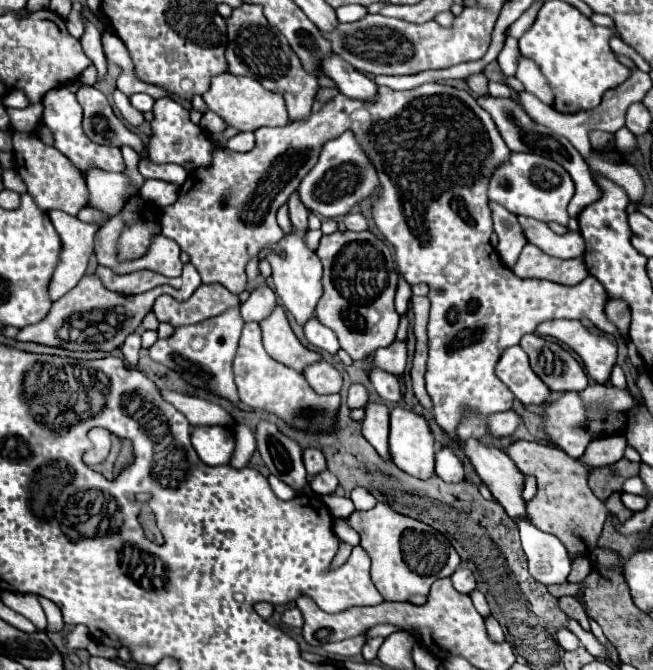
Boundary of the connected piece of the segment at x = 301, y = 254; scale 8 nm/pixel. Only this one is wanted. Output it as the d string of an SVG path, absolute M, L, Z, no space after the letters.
M293 231L289 235L285 235L279 241L279 247L287 253L285 259L281 259L279 255L269 255L269 263L273 267L273 285L275 285L275 293L281 297L281 303L293 313L295 321L303 327L313 315L315 315L315 305L319 301L319 297L323 295L323 285L321 285L321 261L319 257L307 249L307 245L303 243L303 235L299 231Z

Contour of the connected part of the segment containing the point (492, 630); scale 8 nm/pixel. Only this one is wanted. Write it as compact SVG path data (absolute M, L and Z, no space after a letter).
M489 617L489 619L485 619L485 625L487 625L487 633L489 633L489 637L493 639L493 641L505 641L505 637L503 637L503 631L501 631L501 625L493 619L493 617Z

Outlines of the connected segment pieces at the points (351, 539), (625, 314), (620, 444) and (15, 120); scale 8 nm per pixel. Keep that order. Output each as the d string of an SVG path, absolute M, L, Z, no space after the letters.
M337 519L335 521L335 533L349 545L359 545L359 535L355 533L355 529L351 529L351 525L347 525L347 519Z
M611 299L605 307L607 317L617 325L621 335L627 335L629 331L629 321L631 321L631 311L627 309L627 303L621 299Z
M613 435L613 437L601 437L601 439L595 439L585 457L581 457L579 461L581 463L591 463L591 465L611 465L611 463L617 463L623 453L625 453L625 447L627 447L627 439L623 435Z
M31 103L25 109L7 109L7 113L9 113L9 119L11 119L11 127L15 131L33 131L41 121L43 105Z

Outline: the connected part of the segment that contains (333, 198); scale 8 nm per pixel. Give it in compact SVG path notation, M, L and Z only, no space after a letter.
M343 133L337 139L325 143L317 165L303 177L297 195L309 213L321 215L325 219L337 219L351 211L353 205L367 199L379 187L377 173L369 163L367 155L361 151L353 133Z

